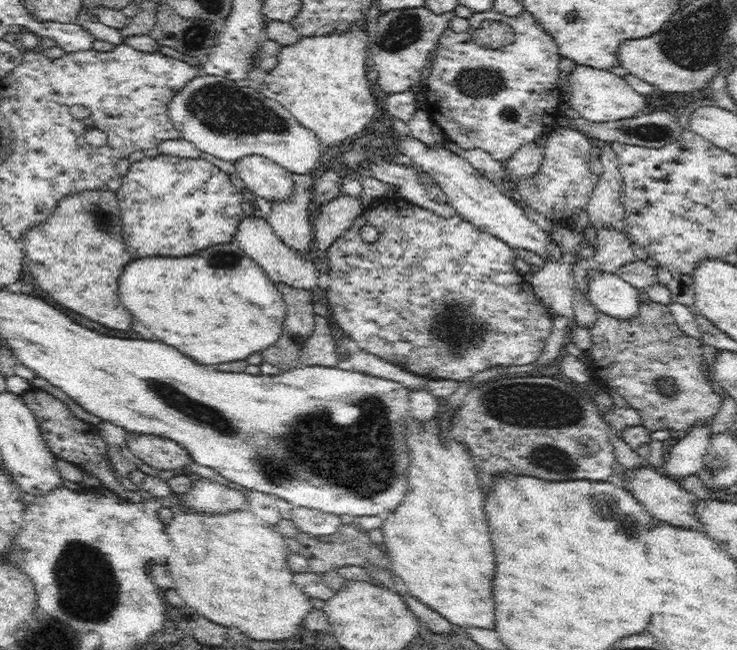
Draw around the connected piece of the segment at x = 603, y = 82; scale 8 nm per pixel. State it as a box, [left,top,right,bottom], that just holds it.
[568,64,649,122]

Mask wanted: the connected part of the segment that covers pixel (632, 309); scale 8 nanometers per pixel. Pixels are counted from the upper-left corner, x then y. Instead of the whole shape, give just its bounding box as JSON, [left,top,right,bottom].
[587,270,640,320]

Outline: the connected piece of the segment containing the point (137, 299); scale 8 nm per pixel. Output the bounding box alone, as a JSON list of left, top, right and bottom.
[120,240,286,364]

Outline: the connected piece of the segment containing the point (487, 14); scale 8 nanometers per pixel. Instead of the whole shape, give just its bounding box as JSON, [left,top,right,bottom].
[424,9,562,163]

